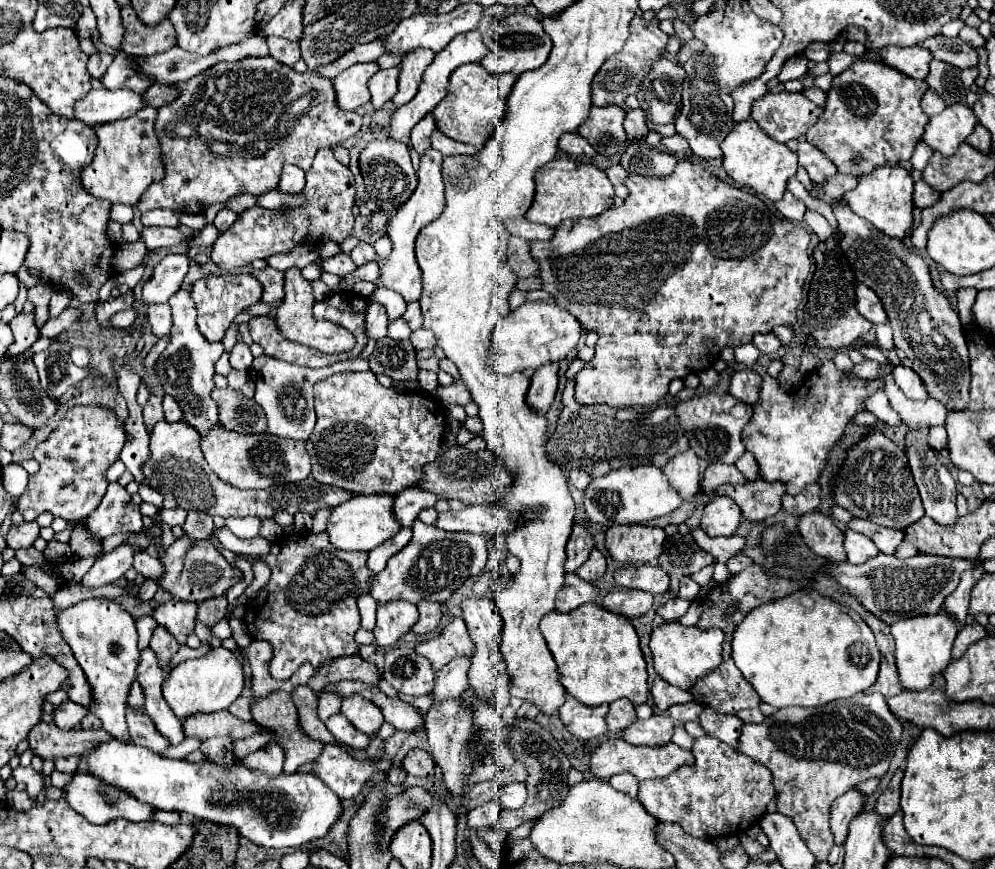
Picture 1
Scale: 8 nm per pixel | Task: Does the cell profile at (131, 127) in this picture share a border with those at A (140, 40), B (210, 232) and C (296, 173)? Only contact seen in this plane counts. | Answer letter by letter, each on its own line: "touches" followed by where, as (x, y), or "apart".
A: apart
B: apart
C: apart

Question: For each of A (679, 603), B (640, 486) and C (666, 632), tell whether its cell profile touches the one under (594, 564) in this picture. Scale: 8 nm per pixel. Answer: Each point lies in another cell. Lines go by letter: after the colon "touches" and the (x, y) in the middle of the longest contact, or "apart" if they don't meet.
A: apart
B: apart
C: apart

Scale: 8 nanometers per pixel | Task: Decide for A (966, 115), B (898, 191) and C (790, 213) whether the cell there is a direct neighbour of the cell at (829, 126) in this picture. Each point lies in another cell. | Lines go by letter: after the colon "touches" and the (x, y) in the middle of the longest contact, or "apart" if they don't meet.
A: touches (923, 129)
B: touches (876, 168)
C: apart

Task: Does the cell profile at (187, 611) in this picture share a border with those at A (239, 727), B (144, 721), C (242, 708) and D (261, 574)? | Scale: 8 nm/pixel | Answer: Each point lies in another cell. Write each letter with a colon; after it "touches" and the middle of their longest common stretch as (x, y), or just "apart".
A: apart
B: apart
C: apart
D: apart

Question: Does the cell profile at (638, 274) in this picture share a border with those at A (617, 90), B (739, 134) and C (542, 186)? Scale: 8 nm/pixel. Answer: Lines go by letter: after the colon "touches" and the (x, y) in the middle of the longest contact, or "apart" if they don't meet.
A: apart
B: touches (754, 193)
C: touches (583, 217)

